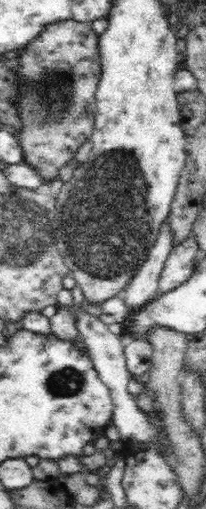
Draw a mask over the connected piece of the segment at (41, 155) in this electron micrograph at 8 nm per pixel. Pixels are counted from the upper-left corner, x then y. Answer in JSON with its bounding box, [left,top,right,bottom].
[16,21,101,180]

